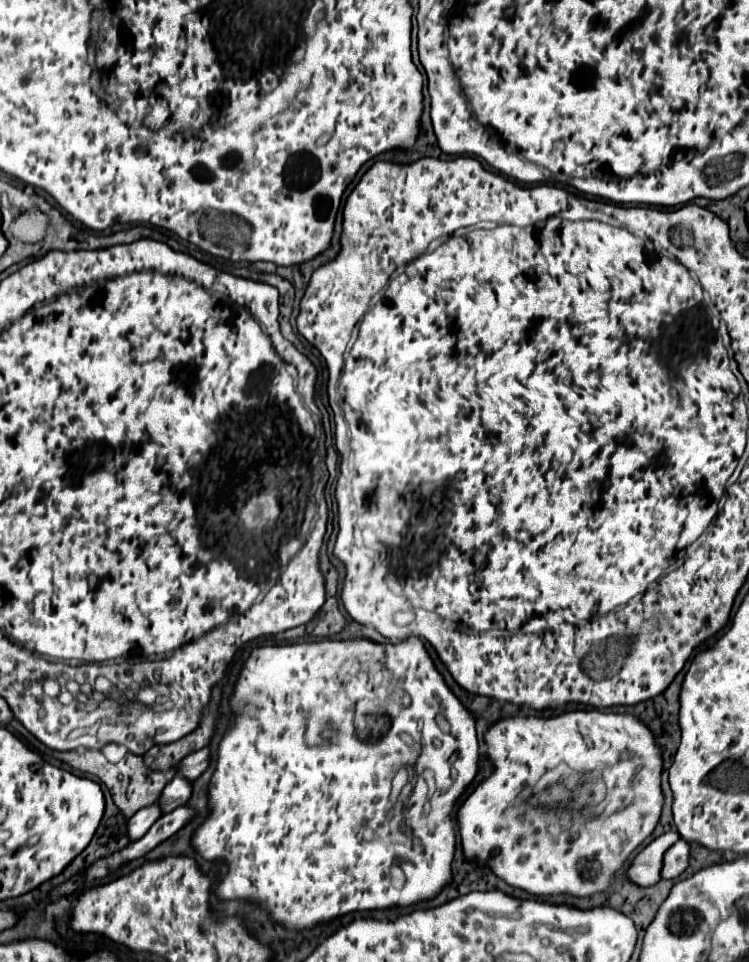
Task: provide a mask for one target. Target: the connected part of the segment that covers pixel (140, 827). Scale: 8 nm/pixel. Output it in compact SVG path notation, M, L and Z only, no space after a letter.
M152 804L152 806L146 806L142 810L138 810L130 820L128 820L128 838L134 842L138 838L142 838L148 828L162 816L162 812L158 812L158 804Z

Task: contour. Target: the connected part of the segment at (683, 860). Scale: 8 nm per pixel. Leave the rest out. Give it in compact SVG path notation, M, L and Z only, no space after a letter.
M678 840L670 850L666 850L664 860L662 860L662 878L670 880L670 878L678 878L686 866L688 866L688 842L686 840Z

